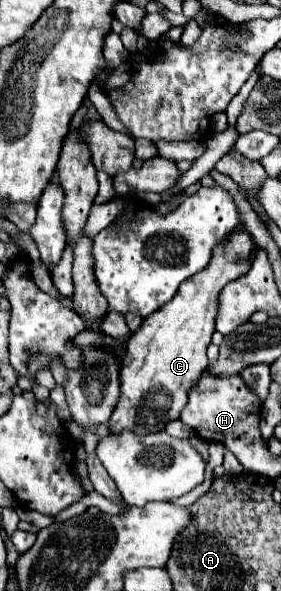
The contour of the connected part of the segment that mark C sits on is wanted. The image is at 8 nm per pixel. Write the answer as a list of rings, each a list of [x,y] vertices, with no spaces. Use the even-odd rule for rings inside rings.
[[[246,230],[232,234],[224,246],[216,248],[212,262],[200,272],[180,284],[176,298],[150,314],[142,326],[132,332],[120,370],[120,400],[108,420],[110,434],[132,430],[146,436],[162,432],[168,422],[178,420],[186,406],[188,390],[208,368],[206,348],[214,334],[214,318],[218,310],[218,294],[230,282],[240,278],[254,258],[254,242]]]

